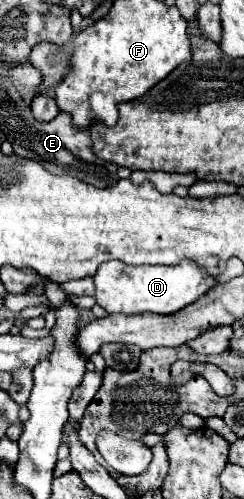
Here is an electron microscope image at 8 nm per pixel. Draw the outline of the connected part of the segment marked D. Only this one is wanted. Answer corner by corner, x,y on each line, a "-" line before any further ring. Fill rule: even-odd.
106,261
98,267
94,275
96,283
96,301
108,313
176,313
176,309
184,309
198,297
202,297
212,285
216,285
216,277
204,273
204,269
192,261
180,261
178,265
120,265
120,261

